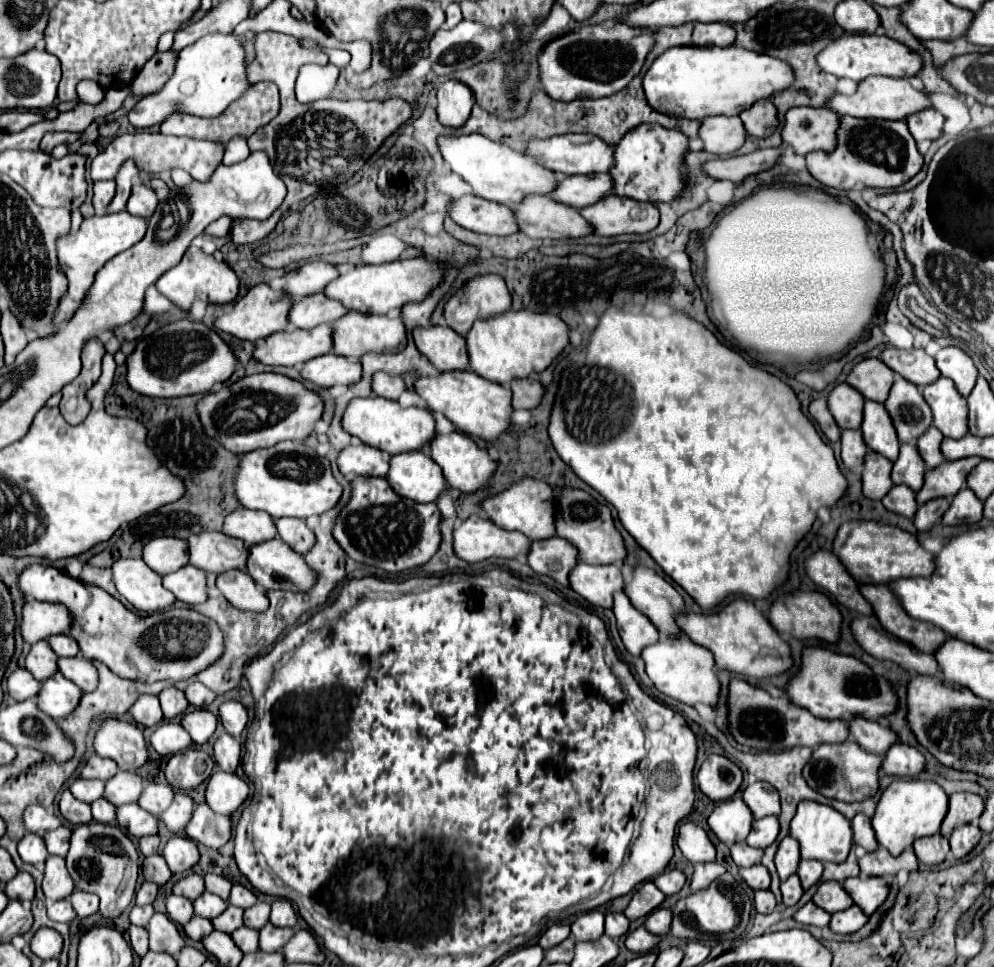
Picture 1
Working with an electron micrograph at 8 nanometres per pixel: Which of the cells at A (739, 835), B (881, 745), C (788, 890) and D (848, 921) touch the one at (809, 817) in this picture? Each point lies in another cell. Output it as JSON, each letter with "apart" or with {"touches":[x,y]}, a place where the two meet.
{"A":"apart","B":"apart","C":"apart","D":"apart"}

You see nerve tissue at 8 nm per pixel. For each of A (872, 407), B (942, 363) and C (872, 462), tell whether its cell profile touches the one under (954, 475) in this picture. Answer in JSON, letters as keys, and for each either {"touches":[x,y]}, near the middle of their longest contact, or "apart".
{"A":"apart","B":"apart","C":"apart"}

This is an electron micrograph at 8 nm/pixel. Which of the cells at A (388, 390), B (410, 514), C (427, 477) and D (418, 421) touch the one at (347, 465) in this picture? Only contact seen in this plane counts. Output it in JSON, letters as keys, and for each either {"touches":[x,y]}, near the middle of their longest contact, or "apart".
{"A":"apart","B":{"touches":[368,476]},"C":{"touches":[388,467]},"D":{"touches":[374,447]}}

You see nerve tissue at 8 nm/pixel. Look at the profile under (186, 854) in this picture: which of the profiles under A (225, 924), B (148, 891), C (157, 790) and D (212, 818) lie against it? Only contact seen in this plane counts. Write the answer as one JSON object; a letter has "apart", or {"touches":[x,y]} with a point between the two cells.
{"A":"apart","B":"apart","C":"apart","D":{"touches":[190,838]}}

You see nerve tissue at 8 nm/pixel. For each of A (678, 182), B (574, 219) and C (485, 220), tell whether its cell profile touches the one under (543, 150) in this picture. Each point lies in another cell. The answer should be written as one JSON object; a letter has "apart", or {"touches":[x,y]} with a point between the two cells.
{"A":{"touches":[614,160]},"B":"apart","C":"apart"}

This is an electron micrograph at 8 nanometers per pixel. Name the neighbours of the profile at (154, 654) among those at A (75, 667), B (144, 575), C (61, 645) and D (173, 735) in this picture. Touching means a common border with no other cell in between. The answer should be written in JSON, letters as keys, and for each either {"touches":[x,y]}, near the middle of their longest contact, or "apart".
{"A":{"touches":[86,658]},"B":{"touches":[154,612]},"C":{"touches":[76,641]},"D":"apart"}

